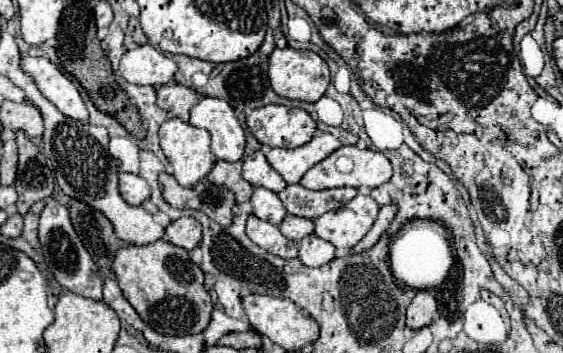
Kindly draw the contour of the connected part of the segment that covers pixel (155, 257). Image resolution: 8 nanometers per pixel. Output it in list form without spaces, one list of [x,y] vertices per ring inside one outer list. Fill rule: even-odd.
[[[163,239],[149,245],[121,247],[115,251],[111,269],[125,299],[157,333],[189,335],[201,333],[209,325],[213,301],[203,287],[203,271],[189,259],[185,249]]]

